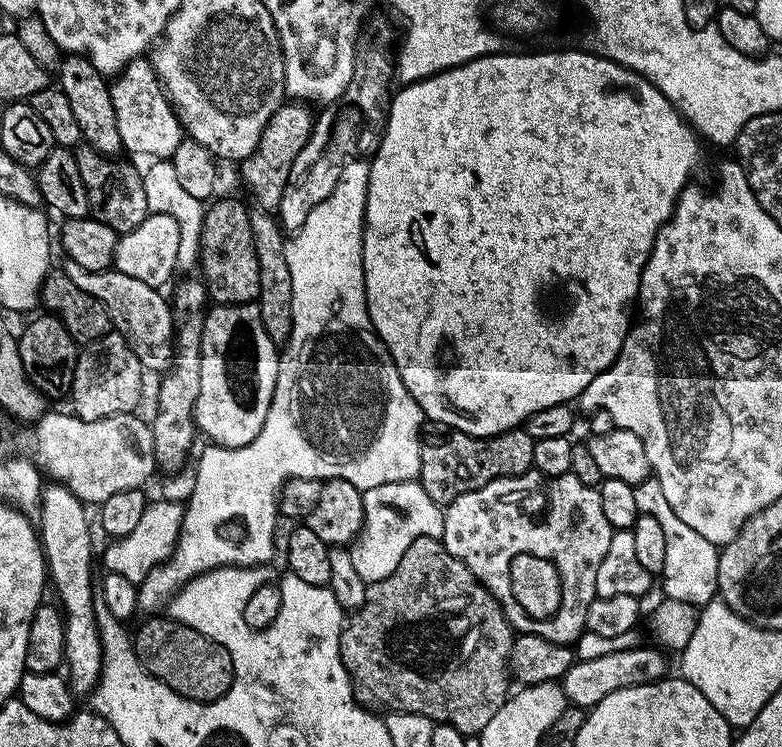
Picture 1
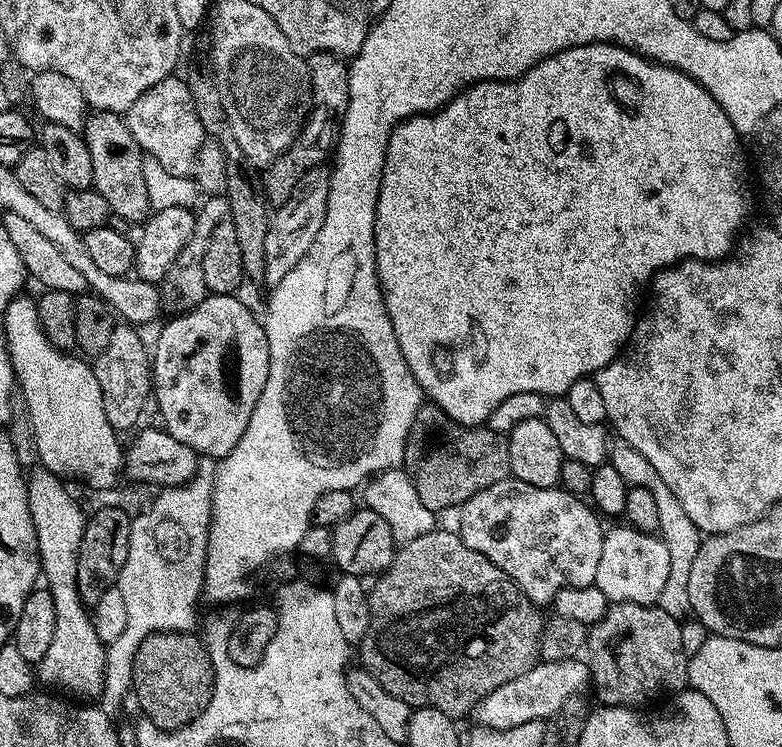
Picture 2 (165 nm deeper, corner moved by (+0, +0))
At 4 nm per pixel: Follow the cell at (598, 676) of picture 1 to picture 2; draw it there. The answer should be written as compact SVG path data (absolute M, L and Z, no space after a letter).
M583 659L538 662L526 674L518 674L514 682L506 682L506 686L498 686L486 698L476 703L474 717L476 724L482 728L508 730L514 726L522 726L531 720L547 721L548 717L559 710L567 700L579 697L580 691L590 684L588 665Z

